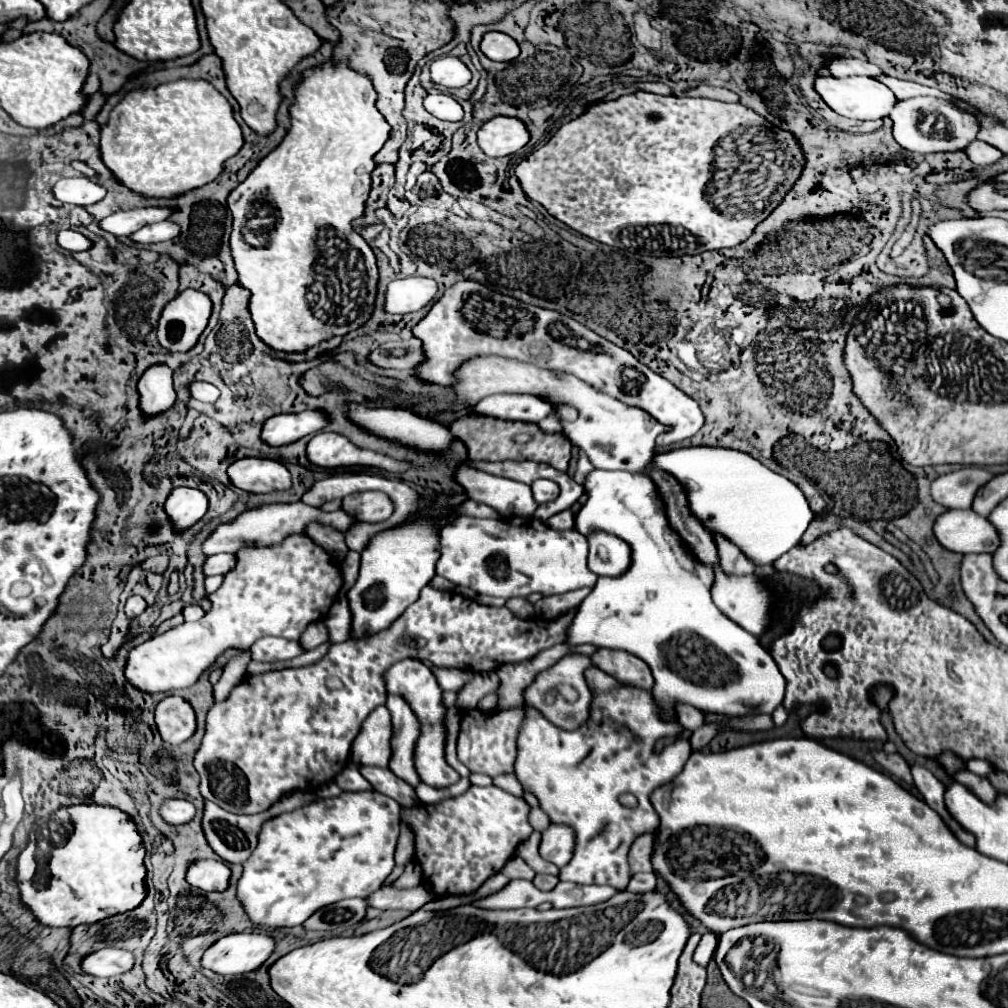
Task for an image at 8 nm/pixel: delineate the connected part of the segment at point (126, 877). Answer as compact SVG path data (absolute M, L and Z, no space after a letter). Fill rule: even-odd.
M74 804L64 806L54 812L42 824L38 824L38 834L32 832L26 850L18 858L18 886L22 892L22 902L34 912L34 916L44 926L66 926L76 928L78 924L94 924L114 914L122 914L140 906L146 898L146 864L144 864L144 842L142 836L132 822L132 818L114 806L100 806L100 804ZM40 838L50 838L50 862L48 854L38 856Z

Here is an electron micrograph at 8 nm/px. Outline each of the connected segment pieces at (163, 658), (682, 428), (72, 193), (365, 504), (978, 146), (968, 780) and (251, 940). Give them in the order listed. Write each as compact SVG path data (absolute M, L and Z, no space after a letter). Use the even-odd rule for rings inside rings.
M290 536L282 544L270 548L244 548L238 552L236 558L238 558L236 568L226 574L222 588L212 594L212 610L200 622L192 624L186 622L182 626L176 626L136 646L128 654L124 666L124 676L128 684L146 694L188 688L216 660L216 656L228 648L250 648L256 640L264 636L298 640L308 624L322 620L326 616L342 582L338 566L332 562L330 554L316 546L308 536Z
M474 280L450 286L428 316L414 326L414 336L424 342L426 352L426 362L418 368L418 376L432 384L452 384L456 380L456 370L462 362L472 360L472 356L506 356L546 370L578 376L592 388L624 404L642 408L660 424L674 428L670 434L658 438L660 446L688 440L704 426L704 414L698 402L648 366L640 364L630 352L596 336L592 330L560 312L534 308L510 296L498 296L494 304L494 290ZM484 298L490 298L490 302ZM472 320L482 320L482 332L476 330Z
M80 176L80 178L62 178L54 184L52 192L54 192L56 200L66 202L66 204L74 204L74 206L96 204L106 194L106 190L100 184L96 184L96 182L92 182L84 176Z
M360 492L350 494L342 500L342 510L364 520L364 522L384 522L392 516L394 504L384 492Z
M974 140L974 142L966 148L966 154L968 154L968 158L970 158L976 166L996 164L996 162L1004 156L998 148L990 146L990 144L986 144L986 142L978 142L978 140Z
M958 770L958 772L954 772L954 780L964 784L966 788L970 788L974 794L982 794L982 798L988 798L988 804L994 802L994 798L996 798L996 788L990 784L990 780L986 776L978 776L968 770Z
M230 934L206 950L202 966L216 974L248 974L258 970L272 952L274 940L266 934Z

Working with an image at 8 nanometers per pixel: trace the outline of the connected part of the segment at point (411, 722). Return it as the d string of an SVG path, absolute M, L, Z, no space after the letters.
M390 696L386 702L390 714L392 714L392 758L390 758L390 770L406 780L412 788L420 782L420 776L414 768L414 744L418 740L418 718L410 710L410 704L402 700L402 696Z

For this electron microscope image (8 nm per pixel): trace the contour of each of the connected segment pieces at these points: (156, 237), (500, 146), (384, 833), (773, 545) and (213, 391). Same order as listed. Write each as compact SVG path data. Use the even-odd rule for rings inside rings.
M164 220L164 222L158 222L158 224L150 224L150 226L144 226L140 228L138 232L130 234L130 240L136 242L136 244L158 244L158 242L166 242L170 238L174 238L178 234L178 224L170 222L170 220Z
M494 116L478 130L478 146L486 156L500 158L518 152L530 140L530 132L520 118Z
M376 790L342 792L342 796L316 800L308 806L280 814L262 826L254 854L244 862L244 874L238 882L238 898L254 924L270 928L300 926L322 906L344 898L366 898L376 892L394 868L398 834L400 806Z
M708 446L680 448L666 454L658 454L654 458L654 464L658 468L672 472L680 480L680 484L686 486L690 508L704 522L704 526L710 532L720 532L726 538L730 538L756 566L772 564L774 560L778 560L778 556L794 548L794 544L800 542L804 530L814 518L802 490L794 482L768 470L764 464L760 464L746 452L730 448L708 448Z
M192 382L190 384L190 392L192 392L192 398L200 400L200 402L206 402L206 404L212 404L218 400L220 392L218 388L214 388L212 384L208 382Z

